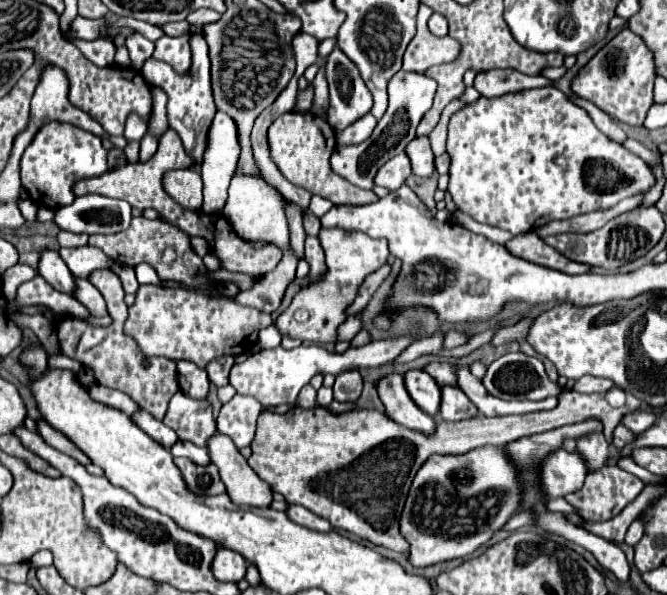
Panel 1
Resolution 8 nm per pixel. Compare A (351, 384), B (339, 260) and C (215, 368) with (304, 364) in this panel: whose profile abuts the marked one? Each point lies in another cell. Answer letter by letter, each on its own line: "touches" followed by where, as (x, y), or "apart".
A: touches (346, 370)
B: touches (314, 342)
C: touches (229, 373)

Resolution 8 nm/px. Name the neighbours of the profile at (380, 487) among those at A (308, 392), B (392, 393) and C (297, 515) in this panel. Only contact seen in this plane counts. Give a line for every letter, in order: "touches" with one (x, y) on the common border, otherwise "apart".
A: touches (306, 407)
B: touches (409, 427)
C: touches (314, 513)

